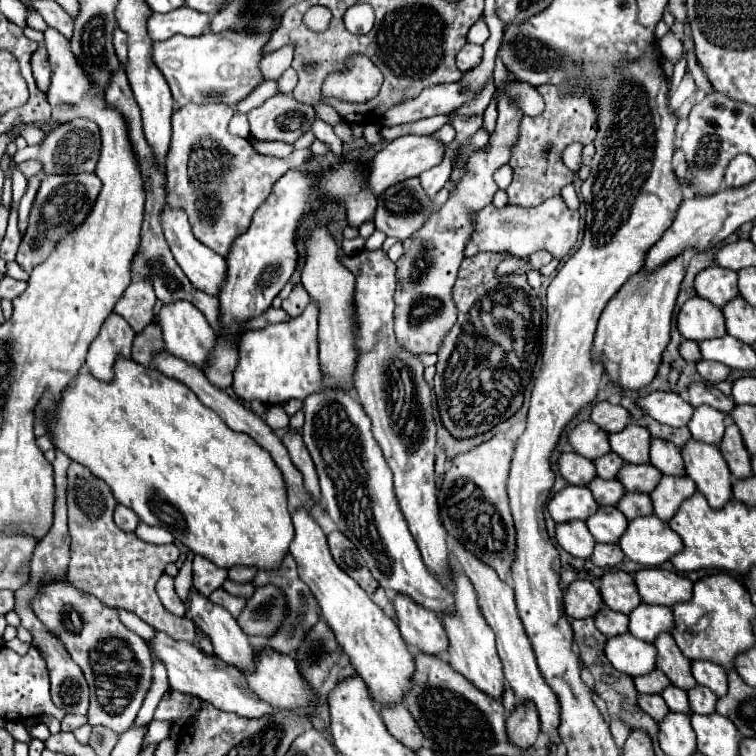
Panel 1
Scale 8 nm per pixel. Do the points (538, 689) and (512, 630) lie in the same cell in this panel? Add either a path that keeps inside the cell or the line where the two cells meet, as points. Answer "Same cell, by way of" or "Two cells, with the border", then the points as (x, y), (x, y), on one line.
Same cell, by way of (514, 667)

